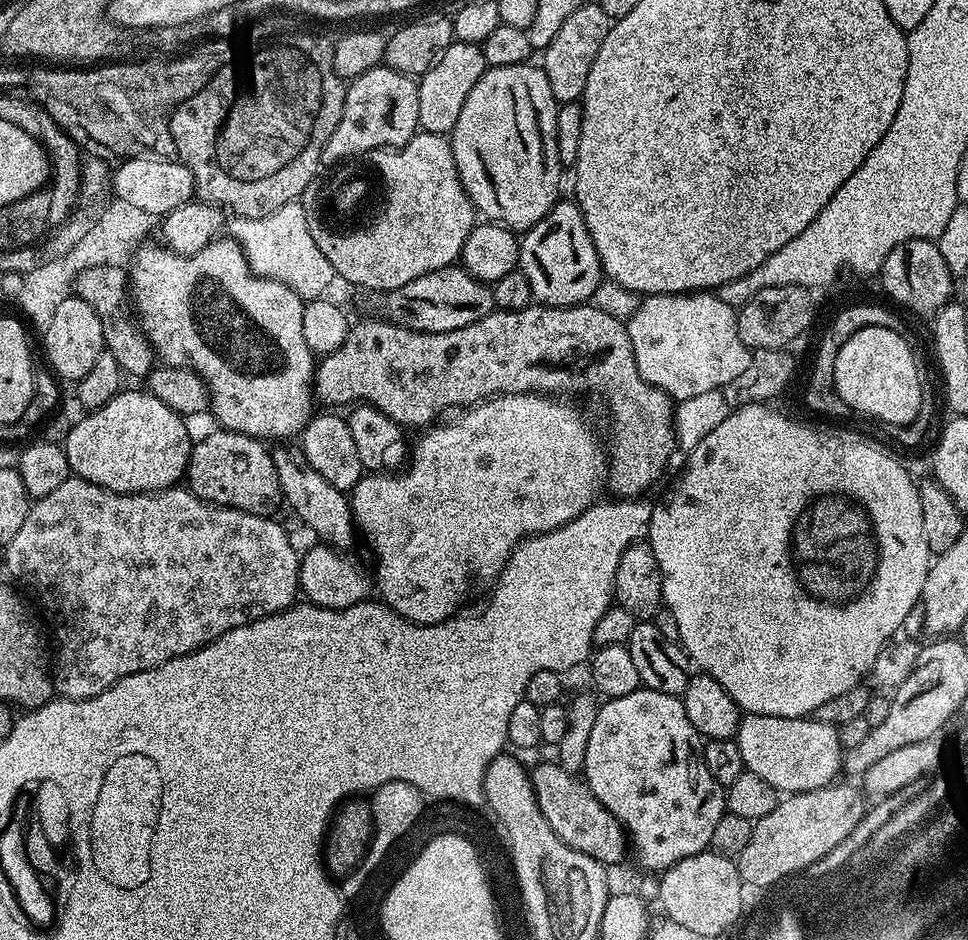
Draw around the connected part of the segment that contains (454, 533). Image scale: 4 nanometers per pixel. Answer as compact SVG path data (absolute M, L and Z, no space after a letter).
M515 392L514 394L504 394L503 396L494 396L490 400L481 400L479 404L475 406L469 406L456 416L453 420L445 419L443 422L437 423L435 426L429 427L427 430L421 431L419 433L420 441L416 445L411 445L410 448L410 464L412 460L412 469L408 473L404 473L404 470L397 471L395 474L365 474L361 476L356 487L352 489L350 493L350 503L352 505L352 519L354 521L355 527L360 528L362 531L368 535L368 544L372 547L372 552L376 555L376 588L380 591L379 599L383 603L387 604L388 607L393 608L396 613L398 613L402 618L406 618L410 622L415 624L437 624L443 620L451 620L453 616L457 615L461 611L460 603L468 596L468 591L472 588L472 583L475 582L476 576L480 580L491 581L493 578L500 575L502 569L506 566L506 562L510 558L512 551L518 547L521 540L536 536L539 532L549 532L554 530L558 526L562 526L566 522L570 522L574 518L578 518L587 508L592 507L593 504L597 503L601 499L600 491L603 493L606 488L606 481L608 479L608 461L606 459L605 449L596 441L596 436L592 433L592 428L590 425L584 421L584 416L575 408L572 404L559 404L559 399L553 398L548 394L537 394L535 392Z

